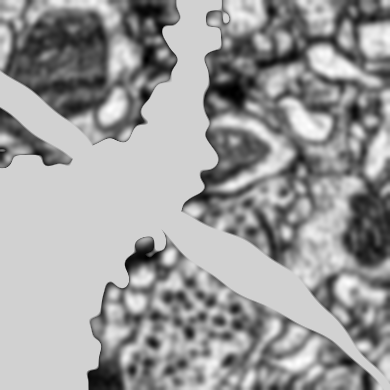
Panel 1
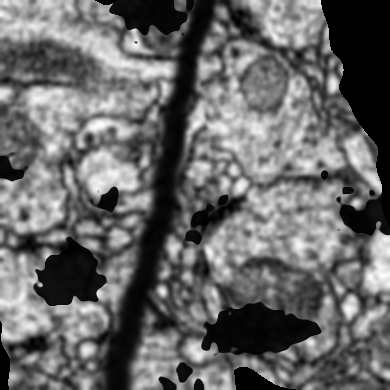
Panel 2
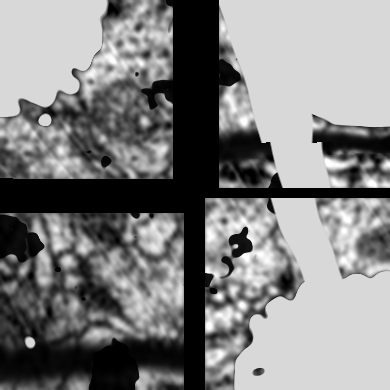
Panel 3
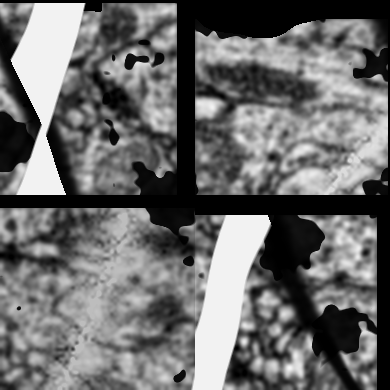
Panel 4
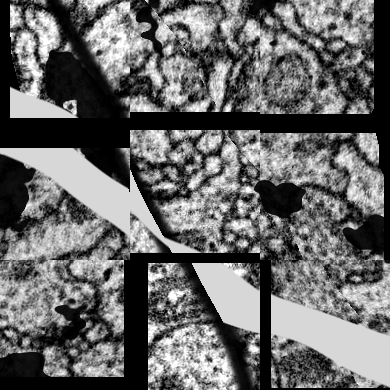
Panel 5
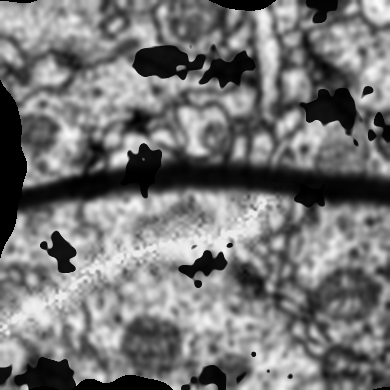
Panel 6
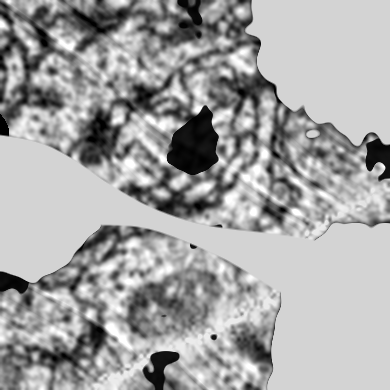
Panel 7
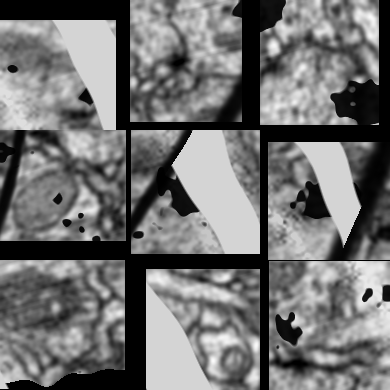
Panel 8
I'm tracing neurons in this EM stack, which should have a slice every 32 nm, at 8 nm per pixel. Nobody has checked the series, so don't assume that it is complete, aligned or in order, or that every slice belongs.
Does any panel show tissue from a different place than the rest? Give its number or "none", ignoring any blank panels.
1

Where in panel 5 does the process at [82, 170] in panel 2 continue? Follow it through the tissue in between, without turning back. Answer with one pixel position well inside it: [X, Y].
[142, 139]

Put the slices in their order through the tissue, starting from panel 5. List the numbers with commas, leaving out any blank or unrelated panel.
5, 7, 6, 3, 8, 4, 2

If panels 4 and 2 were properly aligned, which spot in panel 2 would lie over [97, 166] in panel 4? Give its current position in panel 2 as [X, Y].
[240, 83]

